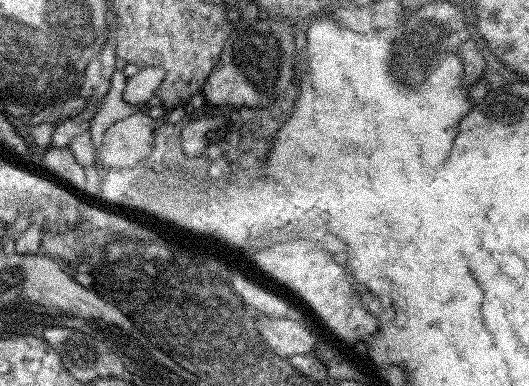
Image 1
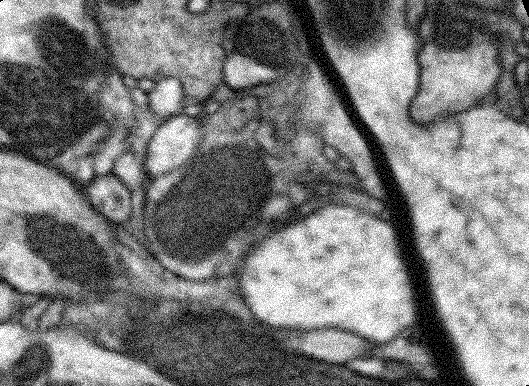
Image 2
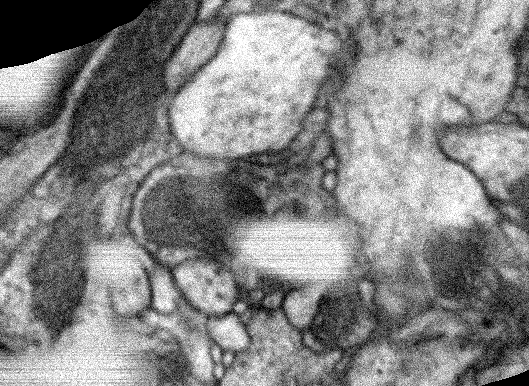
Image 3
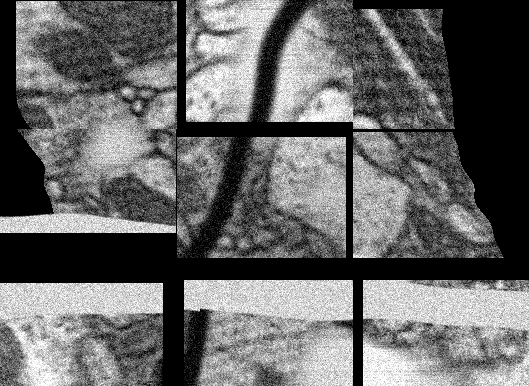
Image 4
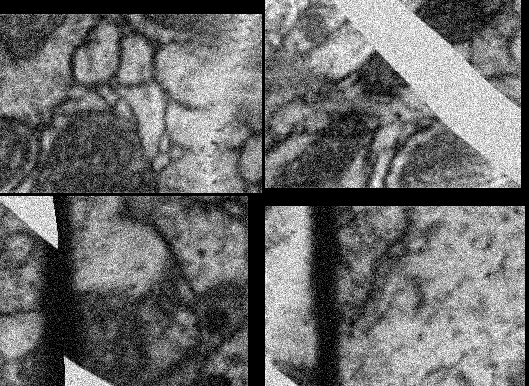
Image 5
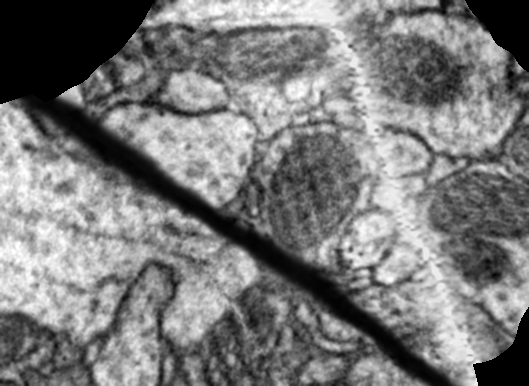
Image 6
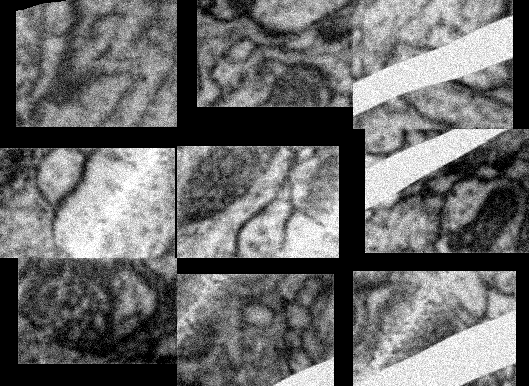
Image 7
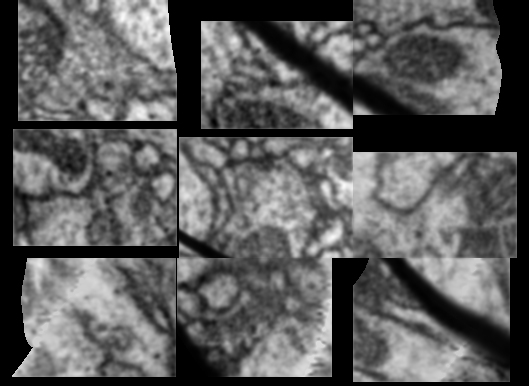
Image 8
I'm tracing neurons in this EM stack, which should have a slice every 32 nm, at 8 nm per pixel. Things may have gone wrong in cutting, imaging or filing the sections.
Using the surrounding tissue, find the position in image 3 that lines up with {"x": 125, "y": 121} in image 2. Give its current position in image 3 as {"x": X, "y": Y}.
{"x": 192, "y": 341}

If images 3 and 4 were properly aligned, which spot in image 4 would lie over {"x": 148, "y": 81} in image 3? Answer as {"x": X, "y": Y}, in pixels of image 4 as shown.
{"x": 364, "y": 94}

